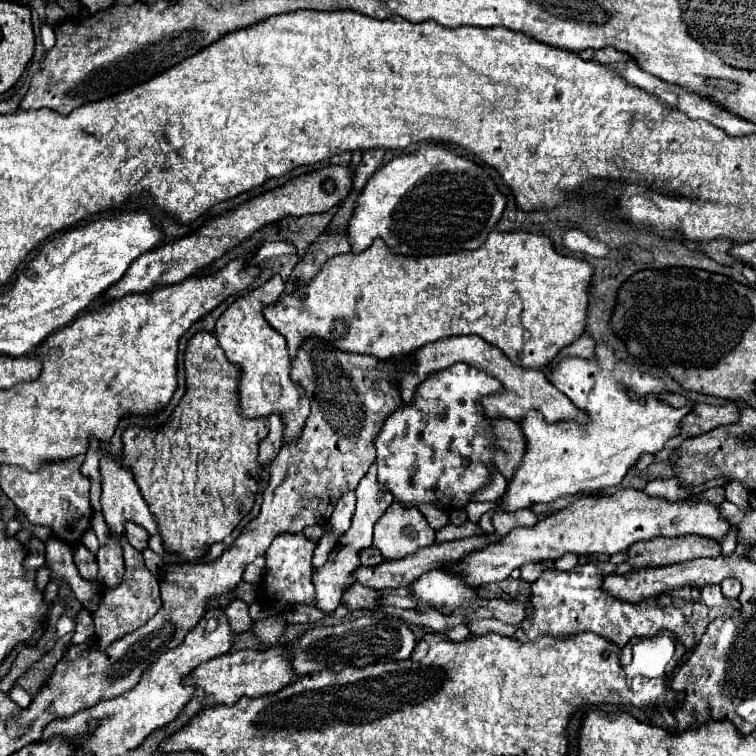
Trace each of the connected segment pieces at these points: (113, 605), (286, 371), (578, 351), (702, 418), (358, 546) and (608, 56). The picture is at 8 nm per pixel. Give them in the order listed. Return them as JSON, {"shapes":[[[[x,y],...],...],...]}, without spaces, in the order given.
{"shapes":[[[[124,541],[124,561],[126,561],[126,573],[120,583],[120,587],[104,589],[100,609],[92,615],[96,623],[96,641],[100,647],[110,645],[112,641],[120,639],[126,633],[136,631],[142,627],[150,617],[154,617],[156,609],[160,609],[160,581],[146,569],[142,553],[132,549],[128,541]]],[[[274,275],[258,289],[236,299],[216,321],[216,337],[228,361],[240,367],[238,413],[248,419],[258,419],[258,417],[266,419],[274,413],[280,415],[284,423],[284,433],[282,433],[284,443],[292,443],[300,437],[304,421],[310,413],[308,395],[304,393],[304,389],[300,389],[300,385],[296,385],[290,379],[290,357],[284,337],[276,333],[262,315],[262,309],[266,305],[278,303],[282,291],[284,291],[284,281],[280,275]]],[[[584,333],[584,335],[580,335],[568,349],[564,349],[554,361],[558,361],[558,359],[562,359],[564,355],[578,355],[578,357],[590,357],[592,355],[592,349],[594,349],[594,339],[590,337],[590,333]]],[[[728,401],[724,405],[694,405],[696,409],[692,409],[682,425],[686,429],[692,429],[694,433],[706,433],[716,429],[718,425],[726,425],[726,423],[736,423],[738,421],[738,403],[736,401]]],[[[374,463],[368,469],[368,473],[364,475],[364,479],[360,481],[360,485],[356,487],[356,513],[352,517],[350,529],[340,537],[340,541],[332,549],[328,561],[320,569],[312,571],[312,583],[316,589],[316,605],[314,607],[320,609],[322,613],[334,613],[336,607],[340,605],[344,591],[352,587],[352,569],[360,567],[358,553],[372,545],[372,527],[392,501],[394,501],[392,493],[388,493],[388,489],[380,489],[380,483],[376,481],[376,463]]],[[[606,47],[603,49],[596,50],[594,53],[594,61],[597,61],[601,64],[613,64],[620,61],[628,61],[631,57],[624,52],[618,51],[613,47]]]]}

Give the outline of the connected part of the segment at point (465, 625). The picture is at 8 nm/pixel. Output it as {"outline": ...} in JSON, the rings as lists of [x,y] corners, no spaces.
{"outline":[[[466,619],[466,621],[462,621],[460,625],[454,625],[454,627],[450,627],[450,629],[444,629],[444,633],[446,633],[452,641],[462,641],[462,639],[470,637],[470,623],[468,623],[468,619]]]}

